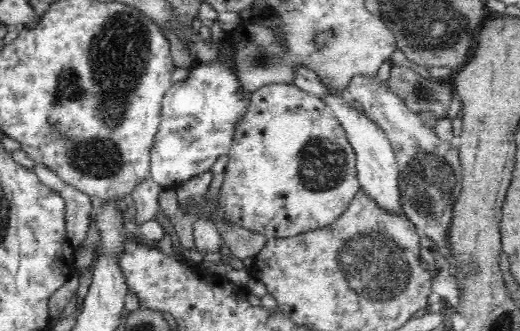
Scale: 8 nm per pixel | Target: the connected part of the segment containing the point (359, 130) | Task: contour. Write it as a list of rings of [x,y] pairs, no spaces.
[[[333,91],[331,96],[325,100],[325,104],[331,107],[333,113],[335,113],[335,117],[339,120],[339,123],[343,125],[345,128],[345,133],[347,133],[347,137],[349,137],[349,142],[353,147],[353,150],[356,154],[356,169],[358,174],[358,181],[360,182],[360,189],[376,204],[377,207],[380,208],[386,214],[401,214],[402,212],[402,204],[401,204],[401,195],[398,181],[398,163],[396,162],[396,158],[393,152],[393,148],[388,143],[386,136],[384,136],[383,131],[380,130],[376,124],[373,124],[371,120],[368,119],[368,116],[363,113],[351,108],[340,96],[334,96],[335,92],[341,91]]]

